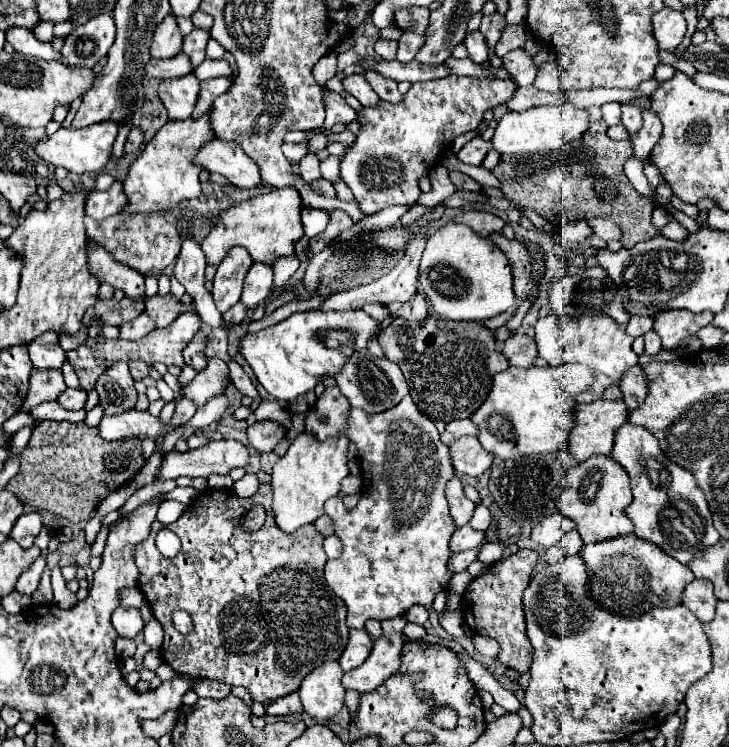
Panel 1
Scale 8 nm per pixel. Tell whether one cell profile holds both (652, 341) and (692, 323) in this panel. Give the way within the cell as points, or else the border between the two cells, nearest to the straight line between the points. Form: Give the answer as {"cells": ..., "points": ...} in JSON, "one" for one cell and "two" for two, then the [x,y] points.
{"cells":"two","points":[[653,329],[656,330],[657,334],[661,337],[662,349]]}

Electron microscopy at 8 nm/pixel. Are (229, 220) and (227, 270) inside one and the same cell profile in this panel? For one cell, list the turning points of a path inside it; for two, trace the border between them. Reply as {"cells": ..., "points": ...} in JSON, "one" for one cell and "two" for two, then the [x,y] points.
{"cells":"two","points":[[217,266],[227,256],[227,252],[235,246],[246,248],[254,262]]}

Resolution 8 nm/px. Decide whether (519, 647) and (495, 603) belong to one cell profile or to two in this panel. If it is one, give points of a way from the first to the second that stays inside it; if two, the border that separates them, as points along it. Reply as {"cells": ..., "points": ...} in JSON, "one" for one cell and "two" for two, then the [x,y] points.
{"cells":"one","points":[[515,636],[507,606]]}

